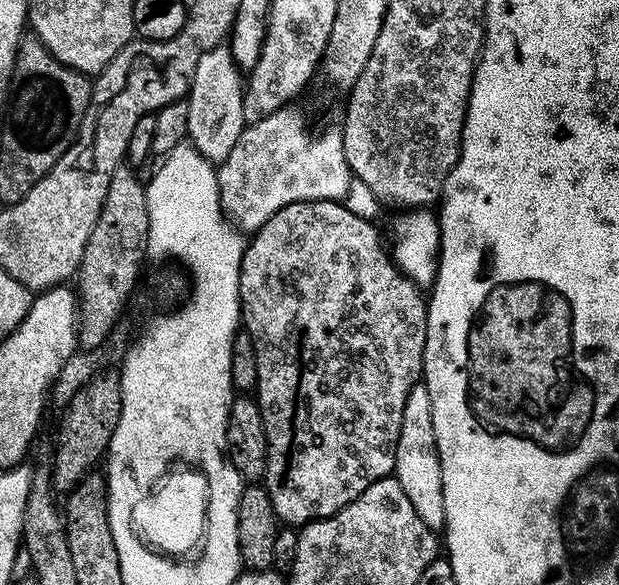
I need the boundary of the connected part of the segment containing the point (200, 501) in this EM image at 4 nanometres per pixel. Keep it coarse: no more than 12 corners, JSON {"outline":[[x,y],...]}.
{"outline":[[160,477],[133,508],[135,535],[165,553],[205,534],[209,480]]}

